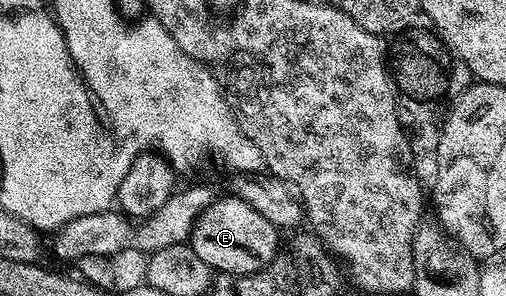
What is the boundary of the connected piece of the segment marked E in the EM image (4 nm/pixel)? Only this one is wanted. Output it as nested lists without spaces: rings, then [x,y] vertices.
[[[240,196],[217,198],[198,218],[189,239],[189,245],[205,264],[216,273],[234,273],[245,276],[263,269],[273,261],[281,248],[280,229],[272,226],[263,214]]]

